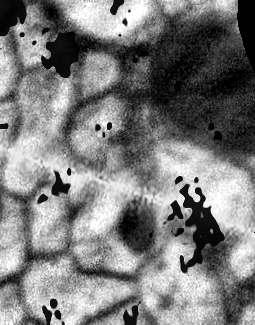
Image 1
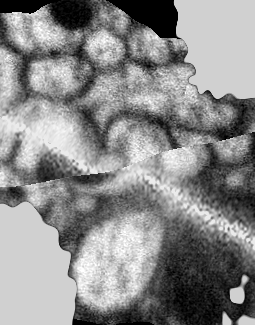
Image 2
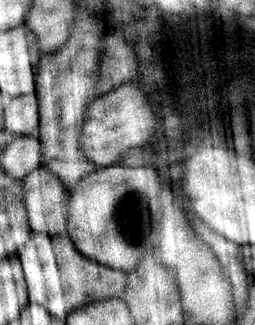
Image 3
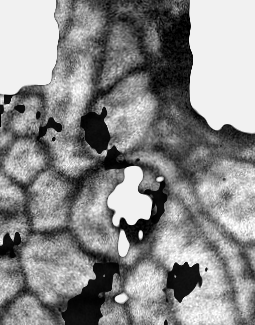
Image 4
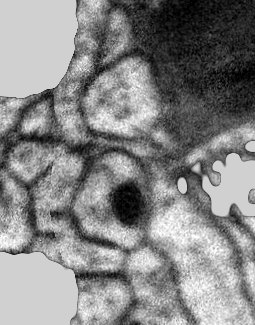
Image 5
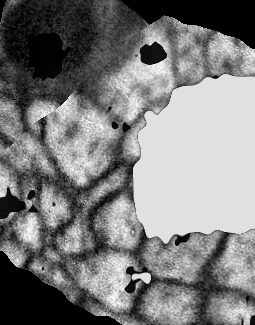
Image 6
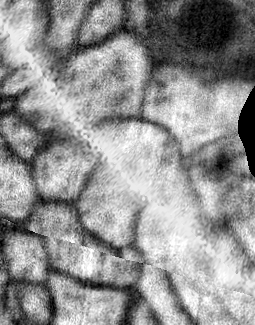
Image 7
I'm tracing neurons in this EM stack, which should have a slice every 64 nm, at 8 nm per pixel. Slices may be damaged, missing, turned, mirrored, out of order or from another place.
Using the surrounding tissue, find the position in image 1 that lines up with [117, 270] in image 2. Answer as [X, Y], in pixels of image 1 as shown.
[226, 190]

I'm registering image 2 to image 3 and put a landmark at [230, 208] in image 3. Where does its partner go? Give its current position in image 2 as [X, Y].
[105, 266]

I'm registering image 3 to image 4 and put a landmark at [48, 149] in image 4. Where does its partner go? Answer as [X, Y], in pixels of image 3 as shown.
[48, 143]

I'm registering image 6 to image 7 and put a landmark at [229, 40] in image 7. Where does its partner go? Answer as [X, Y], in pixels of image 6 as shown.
[67, 16]

